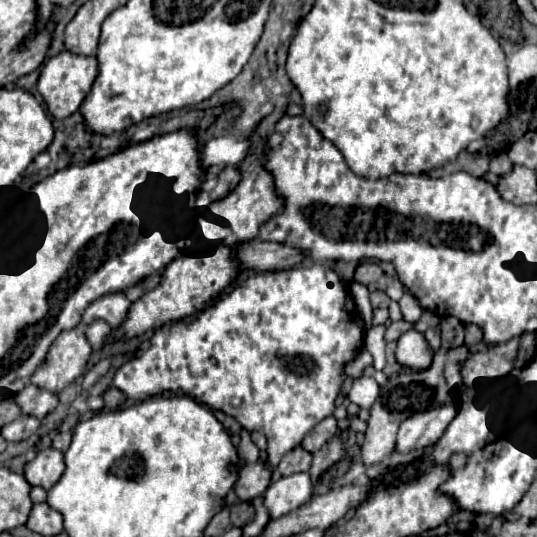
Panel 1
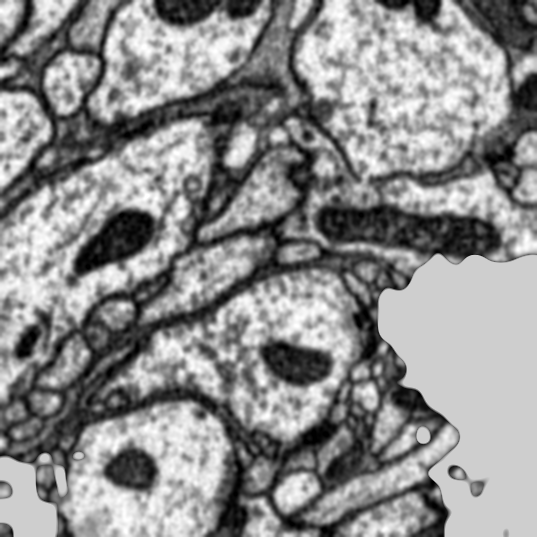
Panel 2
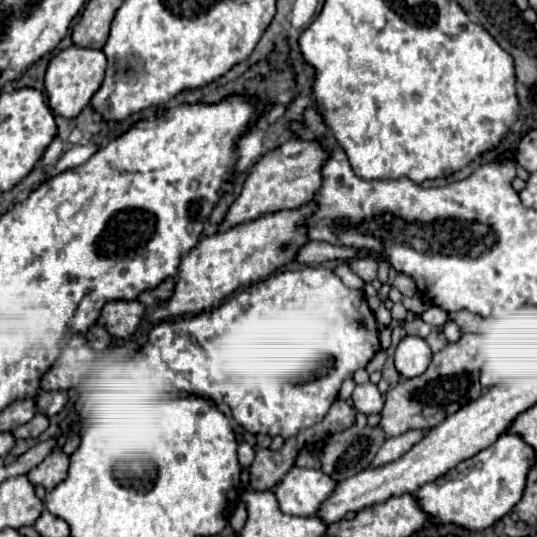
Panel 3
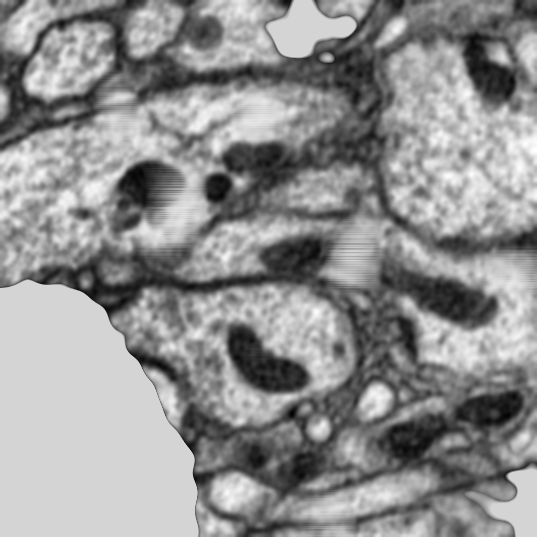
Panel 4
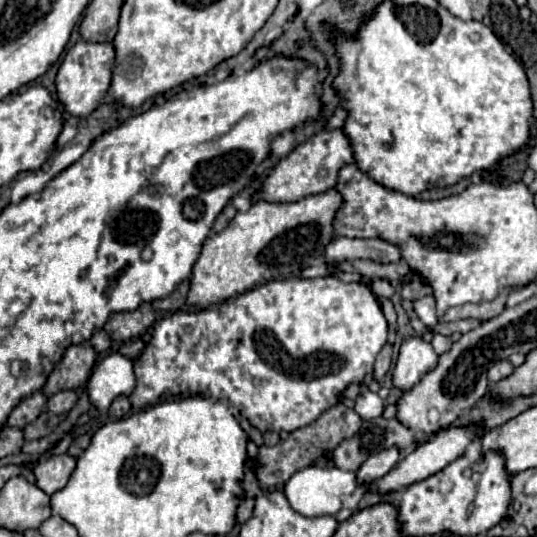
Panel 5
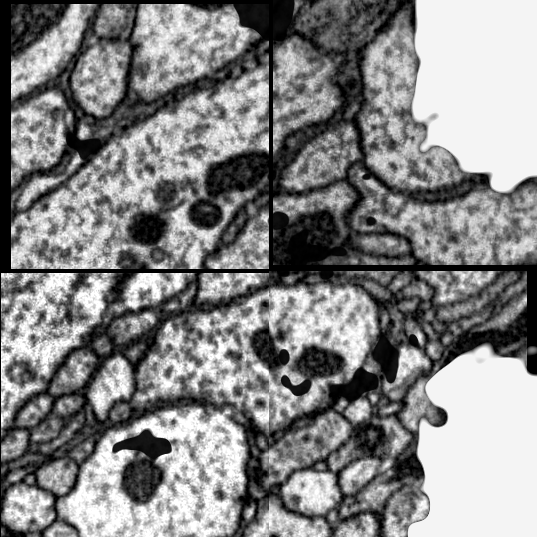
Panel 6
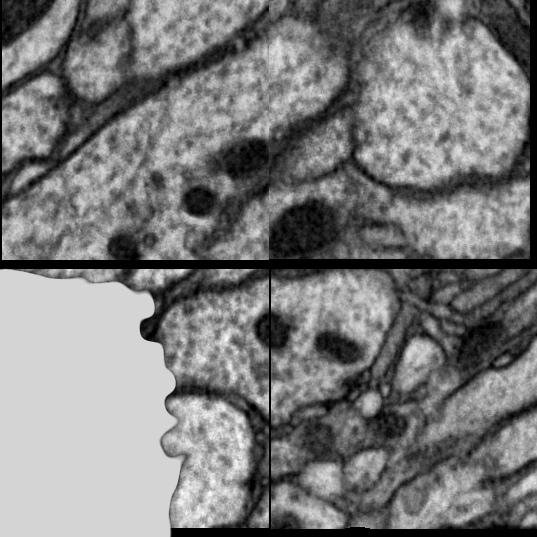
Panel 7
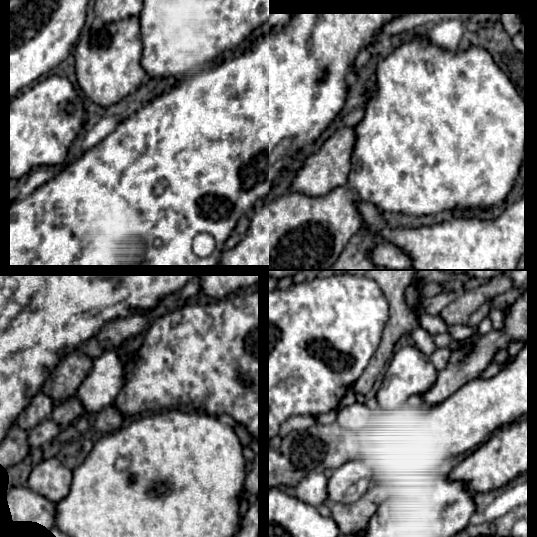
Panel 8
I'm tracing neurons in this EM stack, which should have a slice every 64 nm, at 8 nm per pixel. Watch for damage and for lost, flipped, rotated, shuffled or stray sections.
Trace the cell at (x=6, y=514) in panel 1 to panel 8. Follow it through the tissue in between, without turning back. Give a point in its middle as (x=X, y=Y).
(x=27, y=514)

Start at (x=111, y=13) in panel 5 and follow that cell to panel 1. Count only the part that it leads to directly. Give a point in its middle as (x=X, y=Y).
(x=83, y=34)

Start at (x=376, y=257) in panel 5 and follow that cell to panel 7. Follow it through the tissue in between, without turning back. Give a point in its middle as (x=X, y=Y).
(x=379, y=235)

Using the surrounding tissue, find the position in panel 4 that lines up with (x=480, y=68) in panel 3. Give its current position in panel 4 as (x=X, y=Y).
(x=534, y=149)

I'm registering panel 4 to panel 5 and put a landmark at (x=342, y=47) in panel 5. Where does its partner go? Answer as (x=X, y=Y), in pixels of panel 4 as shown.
(x=411, y=83)

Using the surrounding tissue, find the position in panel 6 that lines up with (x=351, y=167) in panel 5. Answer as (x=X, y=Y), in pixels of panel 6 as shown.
(x=355, y=163)

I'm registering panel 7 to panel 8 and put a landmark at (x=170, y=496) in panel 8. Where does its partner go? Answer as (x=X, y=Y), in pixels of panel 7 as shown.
(x=184, y=479)

